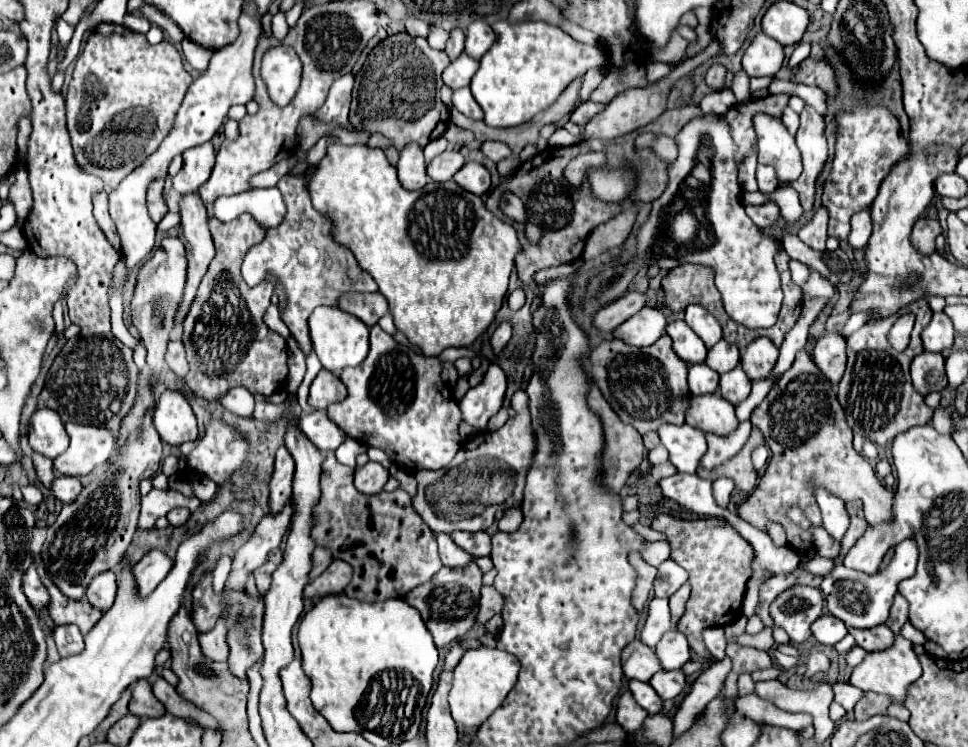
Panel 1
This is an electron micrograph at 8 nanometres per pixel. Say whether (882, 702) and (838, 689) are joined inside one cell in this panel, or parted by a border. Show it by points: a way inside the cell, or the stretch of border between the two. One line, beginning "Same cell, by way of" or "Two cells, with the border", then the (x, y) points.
Two cells, with the border (852, 714), (855, 708), (855, 704), (857, 704), (857, 702), (864, 696), (864, 693)

